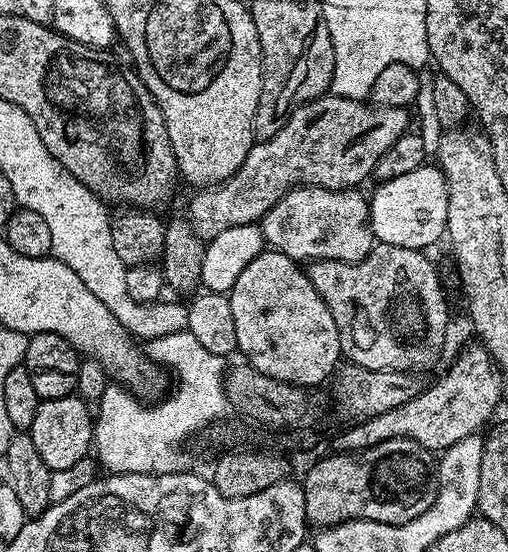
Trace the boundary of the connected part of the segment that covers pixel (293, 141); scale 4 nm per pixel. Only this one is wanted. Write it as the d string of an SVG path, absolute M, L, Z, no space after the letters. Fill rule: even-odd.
M331 95L316 97L313 101L293 109L284 126L275 135L257 140L238 171L230 175L230 179L221 181L218 185L197 188L193 192L196 194L188 201L186 220L197 236L207 243L222 235L222 231L259 222L266 211L274 203L278 203L280 196L289 189L301 185L317 185L323 189L356 189L364 180L372 177L380 156L396 143L400 136L409 132L408 115L408 109L382 107L367 100L355 101L352 98Z

